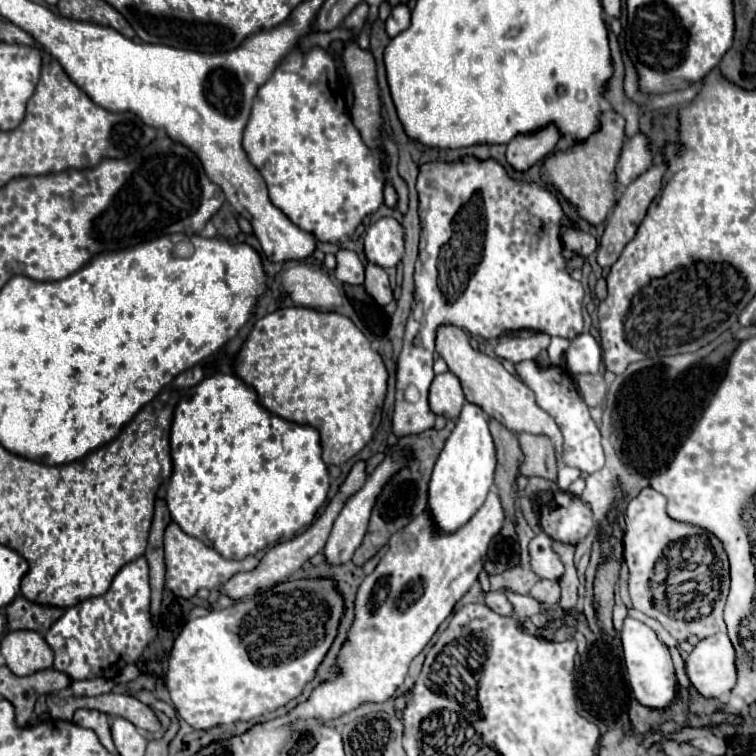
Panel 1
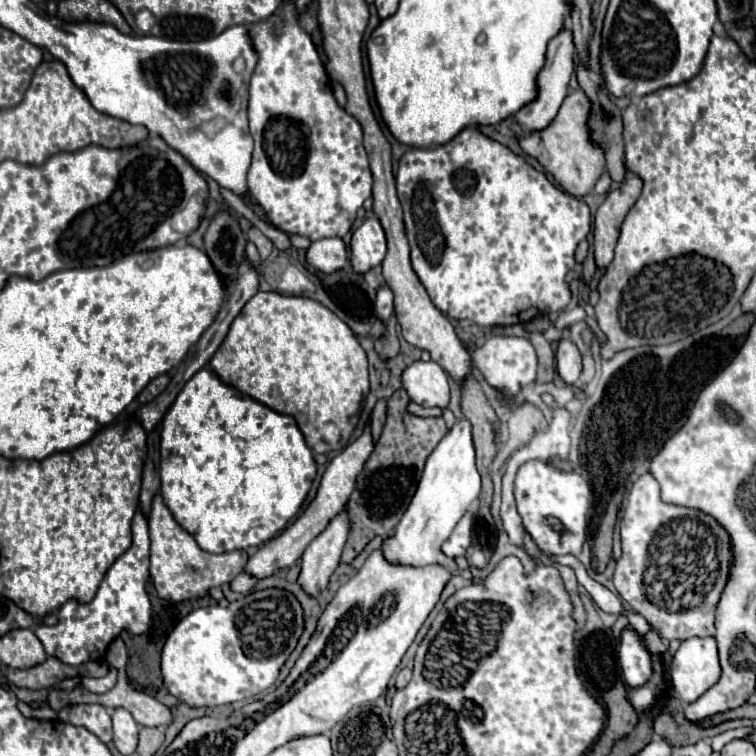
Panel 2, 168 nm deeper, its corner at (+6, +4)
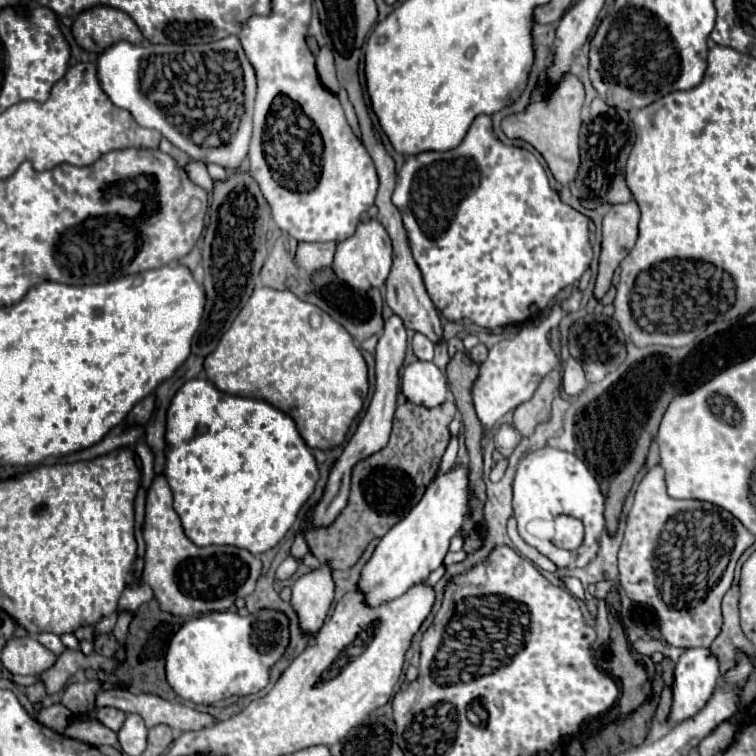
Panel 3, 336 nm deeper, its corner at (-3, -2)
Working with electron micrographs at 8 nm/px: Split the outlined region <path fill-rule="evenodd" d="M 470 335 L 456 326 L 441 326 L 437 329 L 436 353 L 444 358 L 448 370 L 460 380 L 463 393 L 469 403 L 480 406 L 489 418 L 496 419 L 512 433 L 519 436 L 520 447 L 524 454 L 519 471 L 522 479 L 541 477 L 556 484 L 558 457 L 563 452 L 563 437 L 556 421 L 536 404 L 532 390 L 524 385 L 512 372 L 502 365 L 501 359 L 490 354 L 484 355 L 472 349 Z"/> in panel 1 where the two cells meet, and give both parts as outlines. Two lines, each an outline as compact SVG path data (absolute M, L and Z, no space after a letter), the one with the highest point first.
M441 326L437 329L436 353L444 358L448 370L460 380L463 393L469 403L480 406L489 418L496 419L507 429L520 436L521 433L542 435L550 438L557 456L563 452L563 437L556 421L536 404L532 390L502 365L501 359L484 355L472 349L470 335L456 326Z
M521 433L519 442L524 454L524 461L519 468L522 479L541 477L556 484L561 463L550 438Z

